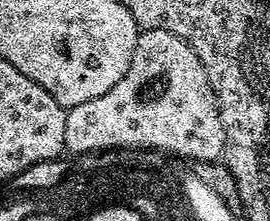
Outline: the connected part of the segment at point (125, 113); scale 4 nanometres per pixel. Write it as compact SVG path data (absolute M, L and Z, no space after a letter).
M164 29L139 30L136 49L124 77L120 77L120 81L116 81L108 93L67 110L64 141L66 151L74 151L75 156L115 149L153 149L184 160L218 161L226 150L226 134L218 112L218 98L214 96L200 57L196 57L183 39Z

